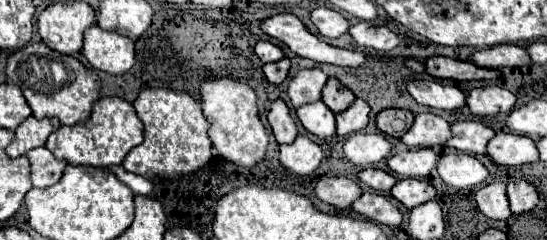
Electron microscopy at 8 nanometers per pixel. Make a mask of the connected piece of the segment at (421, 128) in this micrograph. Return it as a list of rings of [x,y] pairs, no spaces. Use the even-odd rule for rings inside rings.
[[[417,114],[413,126],[401,136],[401,142],[409,148],[443,146],[449,140],[449,122],[435,114]]]

